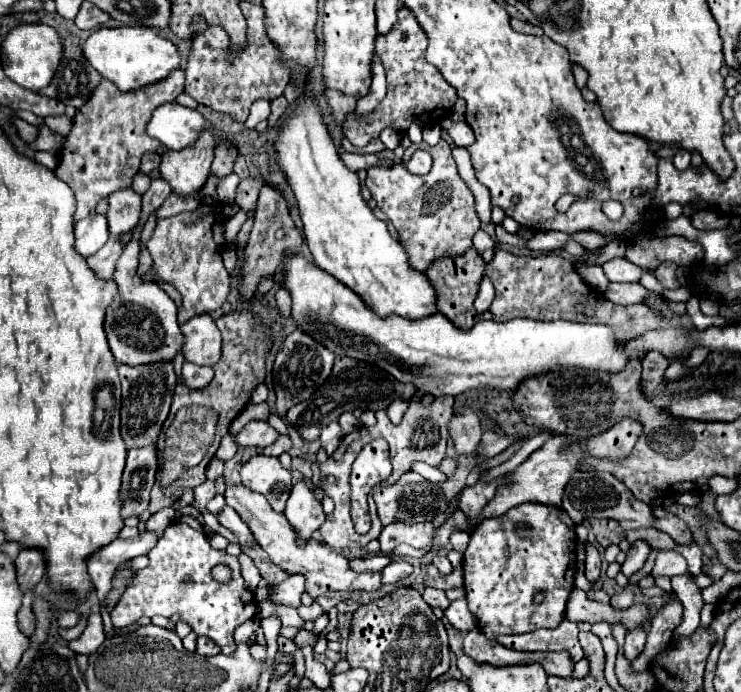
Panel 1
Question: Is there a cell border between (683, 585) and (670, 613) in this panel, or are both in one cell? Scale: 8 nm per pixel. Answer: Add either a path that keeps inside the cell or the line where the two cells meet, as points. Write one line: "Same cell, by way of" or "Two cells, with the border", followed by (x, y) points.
Two cells, with the border (673, 636), (673, 632), (679, 628), (682, 622), (684, 610), (684, 606), (677, 596)

